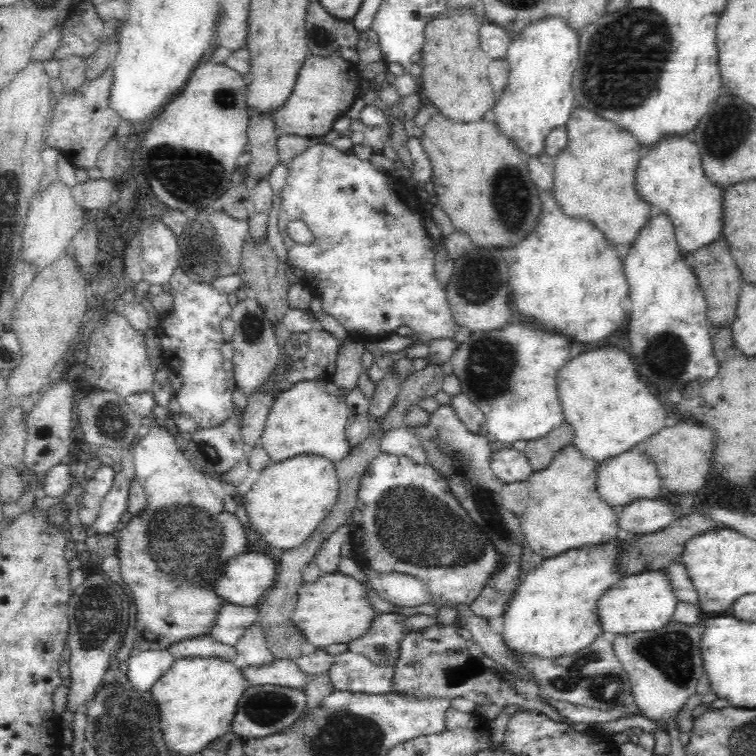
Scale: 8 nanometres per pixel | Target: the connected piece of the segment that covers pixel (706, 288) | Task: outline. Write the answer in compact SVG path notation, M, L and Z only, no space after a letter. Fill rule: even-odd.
M722 238L710 244L705 249L698 250L690 259L690 269L693 271L699 287L702 289L705 303L707 304L707 316L711 326L720 329L732 329L736 319L737 302L741 293L743 280L736 263L731 257L727 244Z

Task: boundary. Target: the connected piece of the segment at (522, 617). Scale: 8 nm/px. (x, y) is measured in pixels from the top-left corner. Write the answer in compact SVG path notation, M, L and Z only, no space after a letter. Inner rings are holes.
M613 545L592 549L572 550L558 558L544 561L543 566L522 576L509 594L502 618L501 635L517 658L544 658L558 662L573 657L579 650L590 646L600 634L596 602L600 595L620 578L611 568Z

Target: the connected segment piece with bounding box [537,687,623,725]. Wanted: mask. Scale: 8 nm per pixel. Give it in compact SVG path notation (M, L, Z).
M537 687L537 695L544 704L549 704L554 710L560 713L567 722L575 725L582 725L586 722L605 722L622 718L623 710L614 708L614 710L600 710L598 708L590 708L581 704L564 699L556 699L550 695L546 695L542 688Z

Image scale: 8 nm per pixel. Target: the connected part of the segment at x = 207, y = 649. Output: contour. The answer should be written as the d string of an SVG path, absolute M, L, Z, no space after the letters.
M207 634L194 638L187 638L185 641L178 642L177 645L170 646L170 651L180 658L217 658L224 662L234 664L238 659L235 646L228 646L212 640Z

